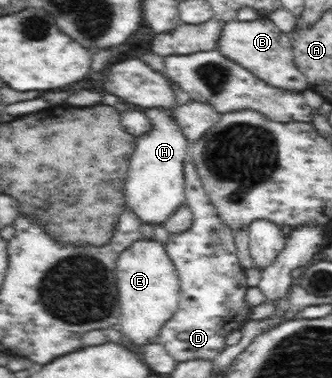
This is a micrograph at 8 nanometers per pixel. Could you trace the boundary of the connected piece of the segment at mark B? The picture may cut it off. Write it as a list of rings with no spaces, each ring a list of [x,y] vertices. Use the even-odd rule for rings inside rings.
[[[268,17],[256,21],[232,20],[222,27],[222,35],[216,40],[218,40],[218,50],[224,56],[234,63],[239,63],[269,85],[299,92],[308,89],[308,81],[298,70],[293,59],[291,32],[281,31]]]

